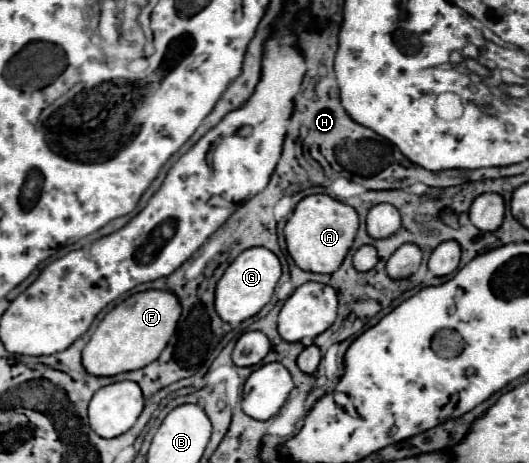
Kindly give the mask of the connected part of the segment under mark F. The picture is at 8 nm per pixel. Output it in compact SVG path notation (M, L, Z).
M143 291L131 295L129 299L113 307L97 325L95 333L83 349L83 367L95 377L113 377L149 365L167 347L177 327L179 315L181 305L173 293Z

